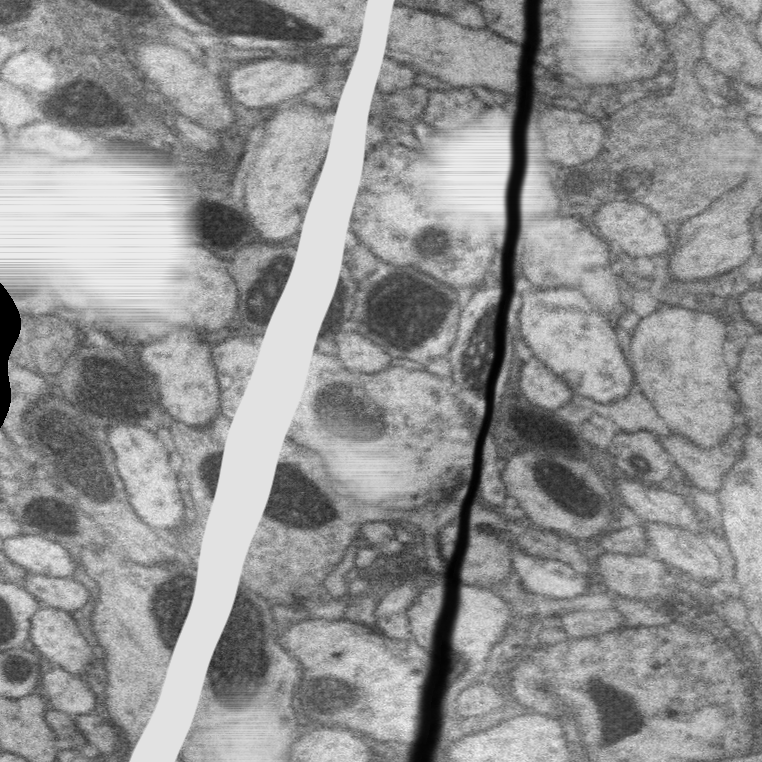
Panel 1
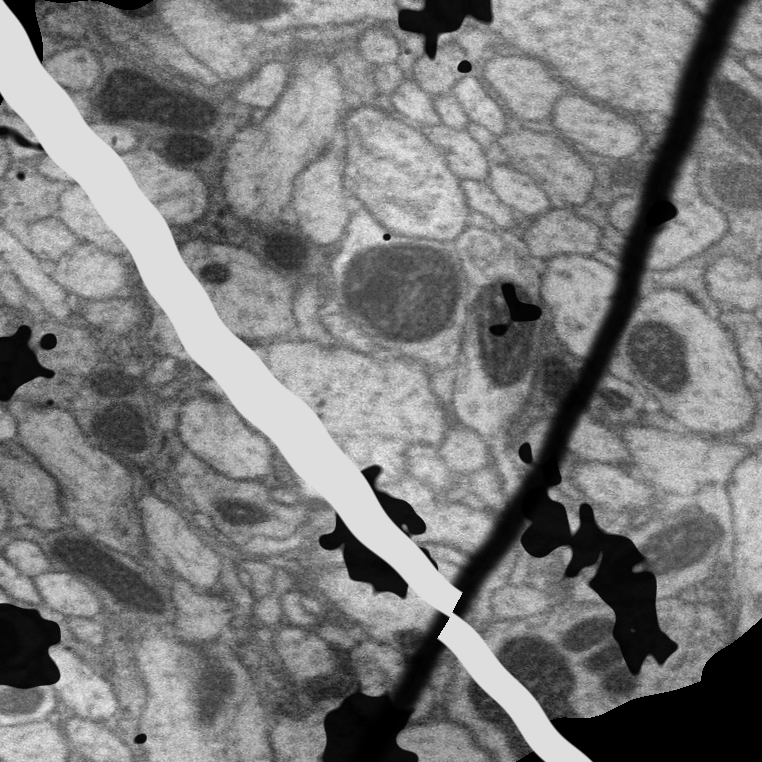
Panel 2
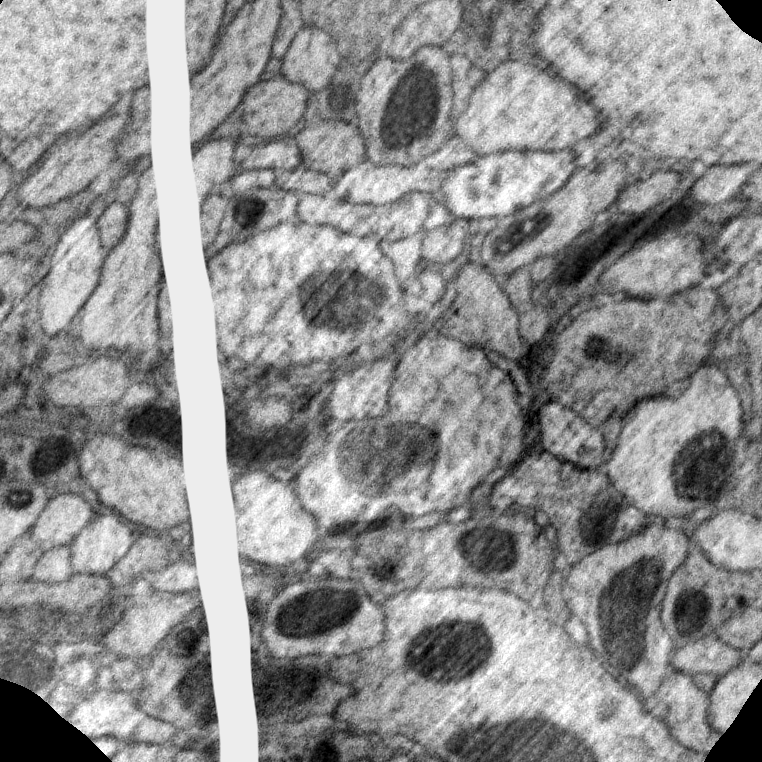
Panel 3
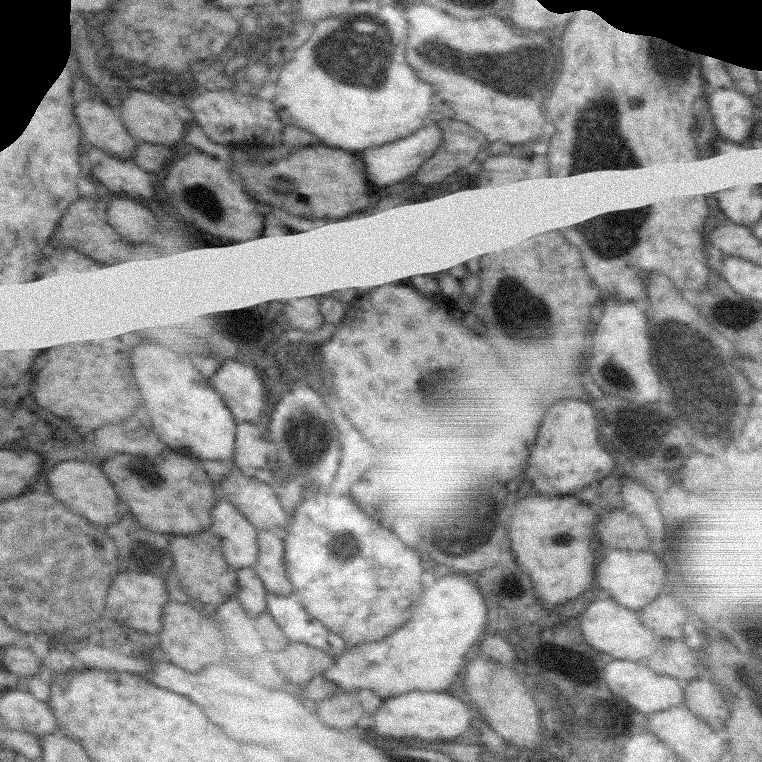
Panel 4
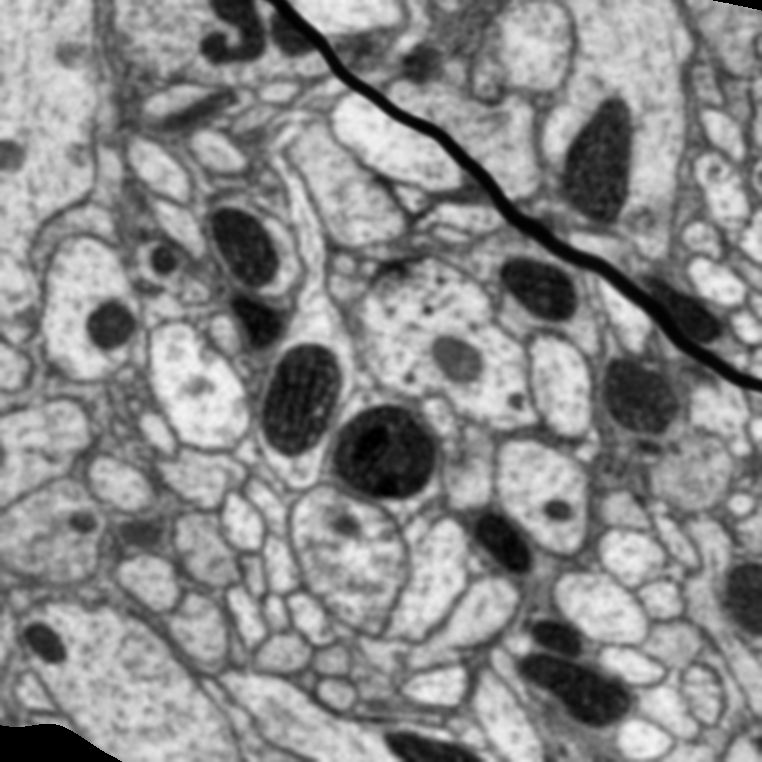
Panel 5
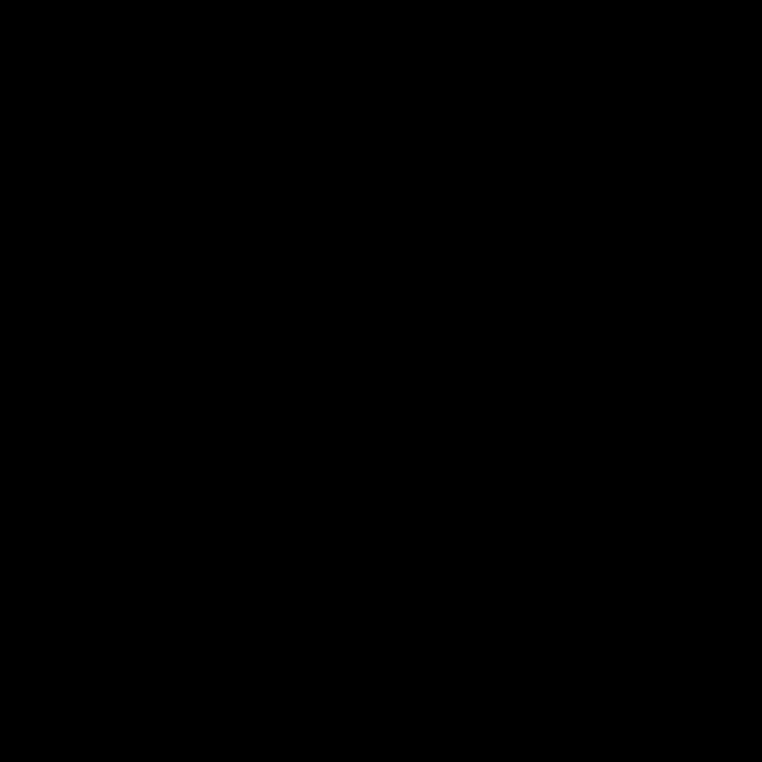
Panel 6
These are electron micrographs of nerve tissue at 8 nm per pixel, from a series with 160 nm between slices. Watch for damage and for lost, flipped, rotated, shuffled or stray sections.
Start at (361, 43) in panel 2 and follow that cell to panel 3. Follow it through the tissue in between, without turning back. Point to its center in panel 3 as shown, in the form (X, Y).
(112, 223)

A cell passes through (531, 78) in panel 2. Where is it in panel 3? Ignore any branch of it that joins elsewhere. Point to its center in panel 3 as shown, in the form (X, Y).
(274, 107)

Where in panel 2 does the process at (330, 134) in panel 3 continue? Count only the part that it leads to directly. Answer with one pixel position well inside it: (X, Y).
(561, 173)

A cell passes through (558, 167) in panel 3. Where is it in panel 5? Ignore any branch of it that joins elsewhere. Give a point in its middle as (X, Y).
(201, 396)

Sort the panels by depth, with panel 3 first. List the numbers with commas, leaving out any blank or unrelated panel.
3, 4, 1, 5, 2

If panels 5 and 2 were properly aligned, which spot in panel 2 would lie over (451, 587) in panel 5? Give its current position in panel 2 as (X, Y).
(301, 176)

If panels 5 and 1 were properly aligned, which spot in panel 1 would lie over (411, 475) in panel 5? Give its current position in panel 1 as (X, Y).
(371, 294)

